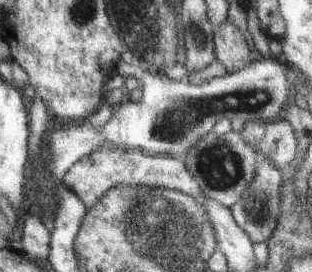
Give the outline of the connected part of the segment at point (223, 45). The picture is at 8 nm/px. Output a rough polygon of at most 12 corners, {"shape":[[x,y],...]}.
{"shape":[[225,20],[215,30],[216,58],[227,74],[244,68],[250,46]]}

